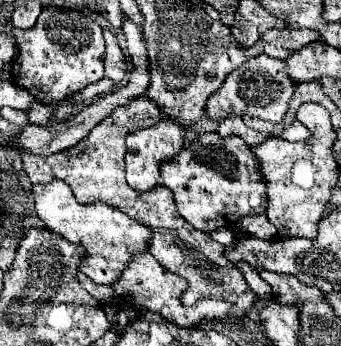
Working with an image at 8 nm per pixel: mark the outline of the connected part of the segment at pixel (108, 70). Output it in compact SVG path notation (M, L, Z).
M103 30L103 34L105 34L105 42L107 42L105 76L107 76L109 80L113 80L113 82L121 82L121 80L127 76L127 72L129 72L129 68L127 68L129 64L127 64L125 56L123 56L119 44L117 44L115 34L109 32L109 30Z

